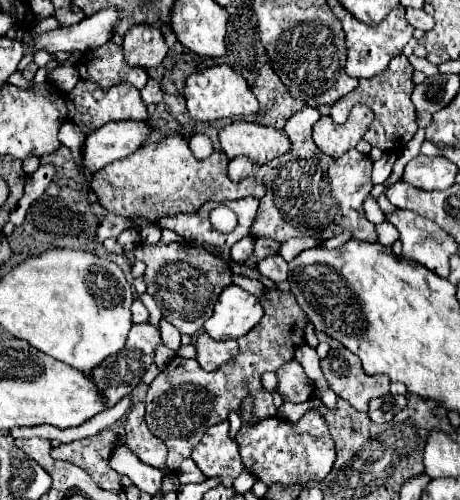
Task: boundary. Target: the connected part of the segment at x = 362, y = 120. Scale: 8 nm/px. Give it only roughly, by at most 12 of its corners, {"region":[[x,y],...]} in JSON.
{"region":[[364,104],[352,108],[346,124],[324,116],[314,142],[338,158],[356,148],[374,114]]}

